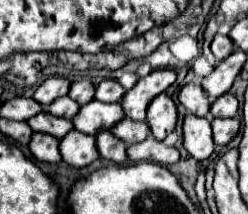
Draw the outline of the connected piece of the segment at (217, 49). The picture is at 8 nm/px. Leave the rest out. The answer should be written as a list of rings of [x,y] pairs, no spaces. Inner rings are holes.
[[[216,35],[214,41],[212,41],[212,53],[218,61],[226,59],[230,53],[232,53],[232,41],[226,37],[226,35]]]

